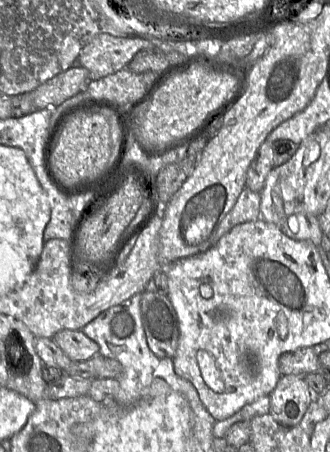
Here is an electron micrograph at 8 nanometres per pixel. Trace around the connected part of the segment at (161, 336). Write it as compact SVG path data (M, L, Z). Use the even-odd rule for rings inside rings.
M150 282L140 293L142 324L150 350L160 358L172 358L180 330L176 311L169 298Z

